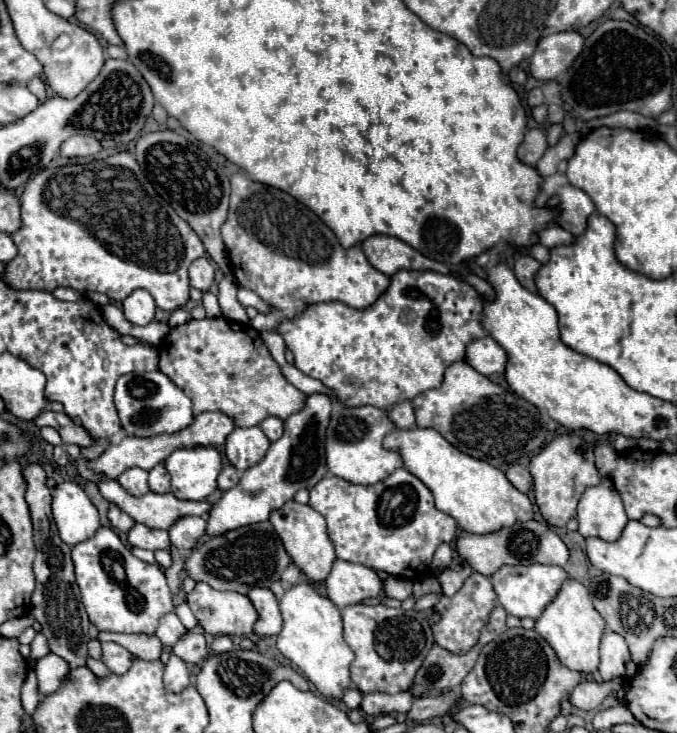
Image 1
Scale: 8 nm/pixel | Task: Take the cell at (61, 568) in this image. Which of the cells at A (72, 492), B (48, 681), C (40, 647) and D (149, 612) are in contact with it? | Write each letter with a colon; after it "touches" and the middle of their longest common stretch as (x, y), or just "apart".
A: touches (54, 520)
B: touches (61, 657)
C: touches (46, 640)
D: touches (78, 586)

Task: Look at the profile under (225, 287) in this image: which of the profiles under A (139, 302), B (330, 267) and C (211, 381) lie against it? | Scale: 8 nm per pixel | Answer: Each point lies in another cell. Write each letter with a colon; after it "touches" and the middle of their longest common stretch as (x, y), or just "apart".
A: apart
B: touches (234, 278)
C: touches (235, 320)

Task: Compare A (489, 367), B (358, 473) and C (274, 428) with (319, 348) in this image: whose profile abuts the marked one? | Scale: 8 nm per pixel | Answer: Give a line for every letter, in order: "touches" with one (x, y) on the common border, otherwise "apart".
A: touches (470, 342)
B: touches (362, 405)
C: apart

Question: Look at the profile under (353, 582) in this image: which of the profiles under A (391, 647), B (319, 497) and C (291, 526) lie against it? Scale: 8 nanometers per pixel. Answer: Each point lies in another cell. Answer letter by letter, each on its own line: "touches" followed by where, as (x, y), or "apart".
A: touches (351, 604)
B: touches (357, 562)
C: touches (330, 569)

